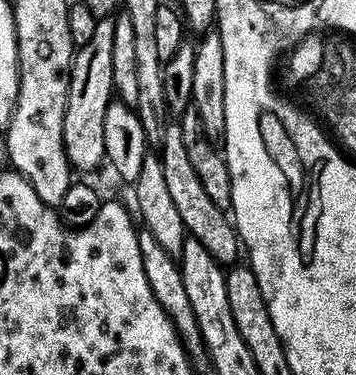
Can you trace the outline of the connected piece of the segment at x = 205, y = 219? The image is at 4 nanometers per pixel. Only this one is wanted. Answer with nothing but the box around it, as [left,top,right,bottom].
[160,123,240,265]

